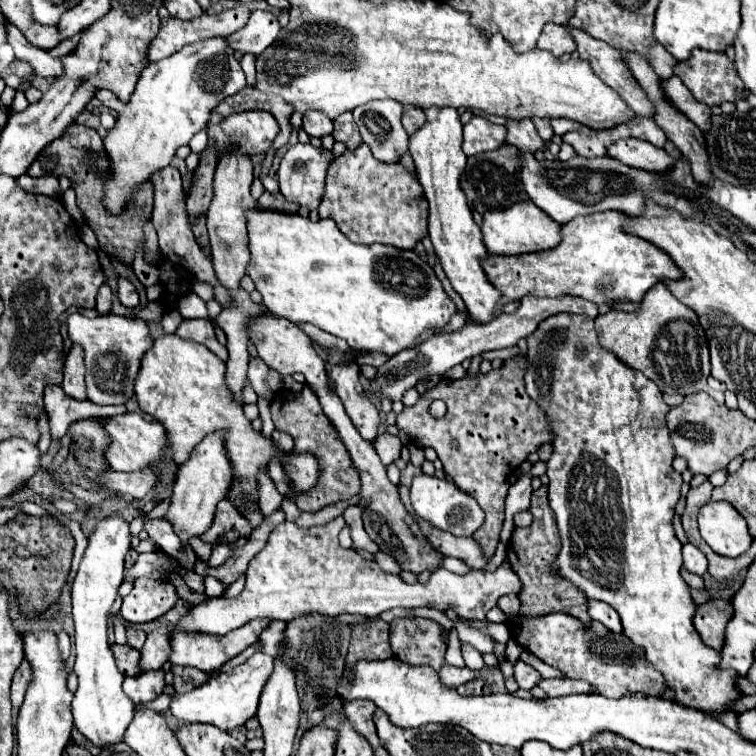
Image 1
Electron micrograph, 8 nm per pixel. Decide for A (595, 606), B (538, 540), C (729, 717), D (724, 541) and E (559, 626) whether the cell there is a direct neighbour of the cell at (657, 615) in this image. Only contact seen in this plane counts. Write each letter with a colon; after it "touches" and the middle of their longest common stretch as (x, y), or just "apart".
A: touches (612, 608)
B: touches (559, 549)
C: touches (717, 711)
D: apart
E: touches (646, 657)

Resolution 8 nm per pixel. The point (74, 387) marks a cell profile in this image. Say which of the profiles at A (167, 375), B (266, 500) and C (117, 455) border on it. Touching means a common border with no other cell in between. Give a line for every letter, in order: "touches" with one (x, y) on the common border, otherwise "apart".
A: apart
B: apart
C: apart

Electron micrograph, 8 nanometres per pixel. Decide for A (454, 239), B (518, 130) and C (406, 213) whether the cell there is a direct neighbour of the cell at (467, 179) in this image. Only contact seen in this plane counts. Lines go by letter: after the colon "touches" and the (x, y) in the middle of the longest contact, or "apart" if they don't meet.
A: touches (462, 187)
B: touches (516, 146)
C: apart

